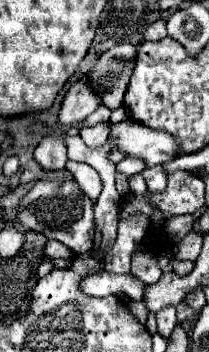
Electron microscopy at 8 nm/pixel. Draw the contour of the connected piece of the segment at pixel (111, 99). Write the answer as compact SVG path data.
M102 54L100 58L94 60L92 64L92 86L96 88L98 96L102 98L102 104L108 106L110 110L122 106L128 80L132 74L134 58L130 60L114 60L110 54Z

